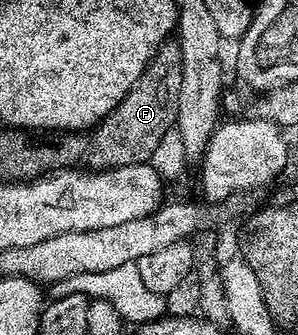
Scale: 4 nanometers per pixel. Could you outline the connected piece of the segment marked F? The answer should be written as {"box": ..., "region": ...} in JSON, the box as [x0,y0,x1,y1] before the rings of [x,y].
{"box":[85,42,182,170],"region":[[[176,42],[158,47],[158,52],[148,62],[144,74],[128,90],[128,94],[93,129],[89,137],[90,148],[85,163],[94,170],[136,166],[153,161],[162,139],[171,135],[178,122],[180,82],[182,81],[182,55]]]}

